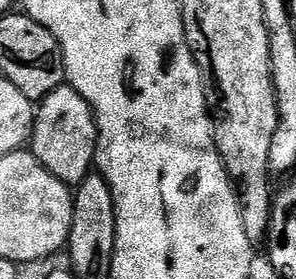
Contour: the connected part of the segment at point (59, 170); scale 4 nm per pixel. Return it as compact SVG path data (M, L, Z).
M63 86L52 90L37 105L32 135L28 141L34 156L57 180L76 186L85 176L91 175L94 148L98 145L98 131L92 110L75 88Z

